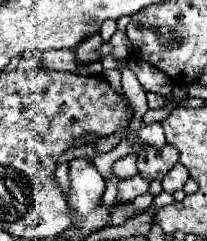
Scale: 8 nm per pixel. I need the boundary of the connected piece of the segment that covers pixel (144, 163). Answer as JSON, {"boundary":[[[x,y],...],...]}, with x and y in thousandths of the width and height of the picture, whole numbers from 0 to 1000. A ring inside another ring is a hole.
{"boundary":[[[802,602],[783,627],[754,627],[744,610],[715,610],[676,651],[667,651],[667,710],[705,743],[744,734],[792,734],[831,685],[860,676],[860,627],[831,602]]]}

